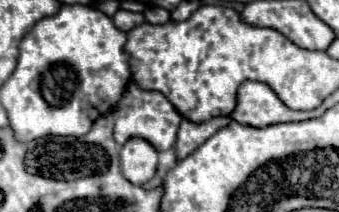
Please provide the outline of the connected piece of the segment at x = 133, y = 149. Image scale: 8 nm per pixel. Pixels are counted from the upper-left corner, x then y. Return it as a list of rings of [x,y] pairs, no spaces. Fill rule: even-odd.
[[[131,138],[127,144],[123,144],[121,170],[129,182],[137,186],[145,184],[155,176],[155,168],[157,168],[157,152],[155,148],[151,148],[151,144],[147,144],[147,140]]]

